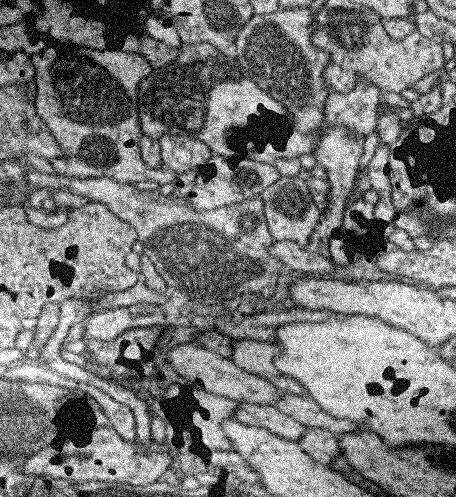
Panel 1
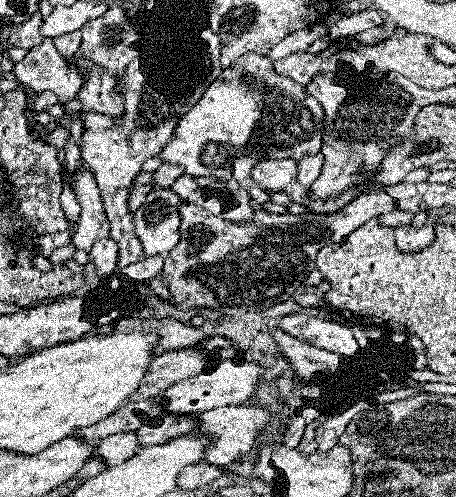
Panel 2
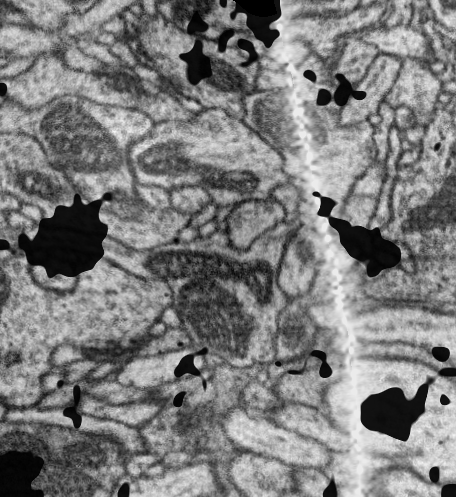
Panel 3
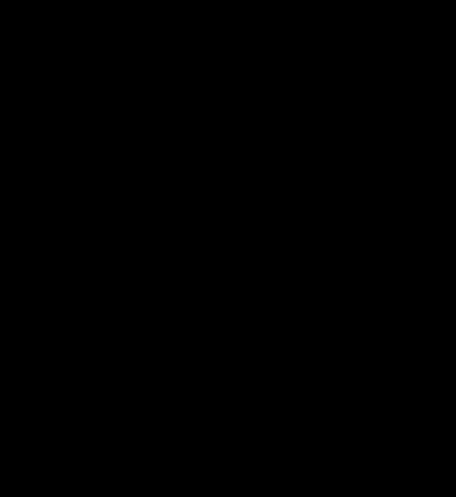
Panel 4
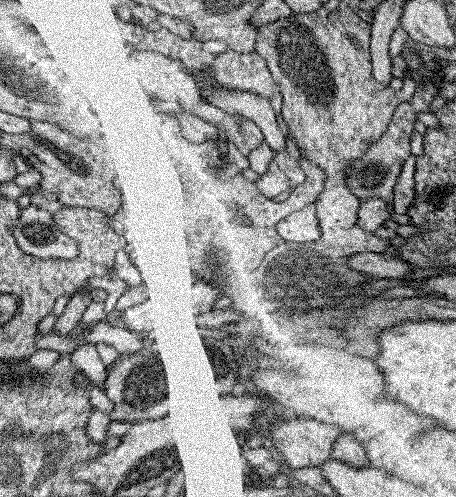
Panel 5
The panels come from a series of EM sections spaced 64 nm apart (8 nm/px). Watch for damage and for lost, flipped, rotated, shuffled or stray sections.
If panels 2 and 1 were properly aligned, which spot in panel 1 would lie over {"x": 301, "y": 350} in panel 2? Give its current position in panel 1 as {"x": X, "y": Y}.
{"x": 151, "y": 336}

